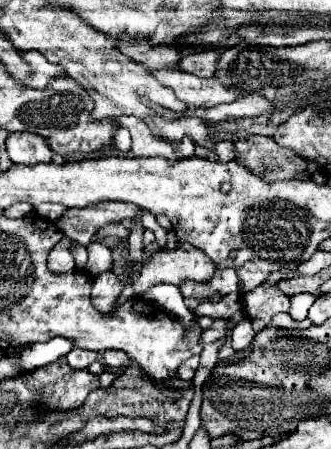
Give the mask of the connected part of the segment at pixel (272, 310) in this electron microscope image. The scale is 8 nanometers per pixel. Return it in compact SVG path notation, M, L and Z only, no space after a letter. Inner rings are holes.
M278 283L274 285L258 285L256 289L244 293L244 311L252 321L254 331L264 329L274 315L286 313L290 309L290 297L284 295L278 289Z

